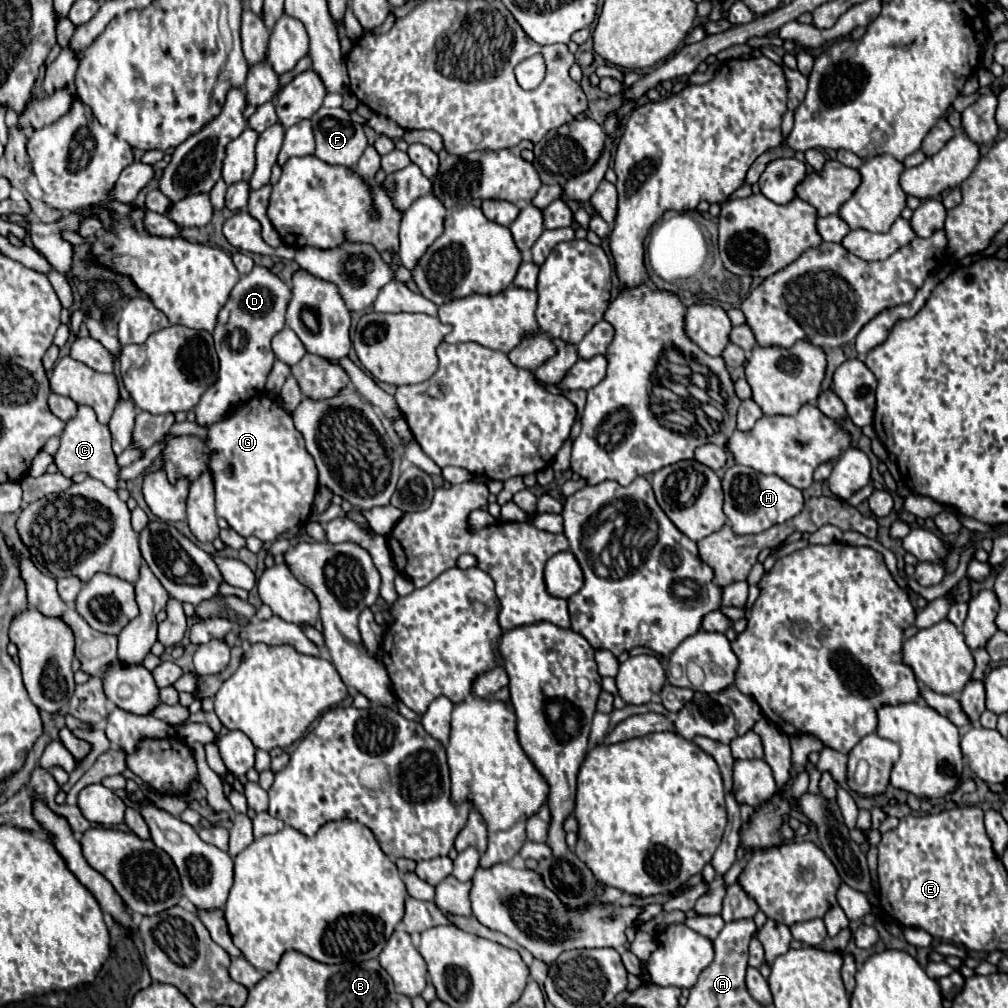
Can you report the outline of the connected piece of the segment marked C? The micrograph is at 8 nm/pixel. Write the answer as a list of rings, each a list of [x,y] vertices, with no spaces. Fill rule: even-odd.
[[[79,406],[79,412],[73,420],[67,422],[67,428],[61,436],[61,446],[55,454],[55,464],[59,466],[59,472],[65,476],[73,476],[77,472],[87,472],[91,478],[101,480],[107,488],[117,490],[117,460],[111,450],[111,432],[107,426],[97,422],[97,416],[93,408],[89,406]]]

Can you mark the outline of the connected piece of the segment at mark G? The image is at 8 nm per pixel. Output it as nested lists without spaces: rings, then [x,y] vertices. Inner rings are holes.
[[[269,394],[253,396],[247,404],[223,418],[217,424],[209,426],[207,434],[209,450],[215,450],[213,456],[213,482],[215,482],[215,508],[217,516],[225,518],[227,524],[241,536],[255,536],[261,542],[273,542],[279,534],[295,528],[299,522],[305,522],[311,516],[311,504],[319,488],[317,468],[313,456],[309,456],[303,436],[295,430],[291,414],[281,408],[279,400]],[[227,466],[233,468],[233,474],[227,474]]]

